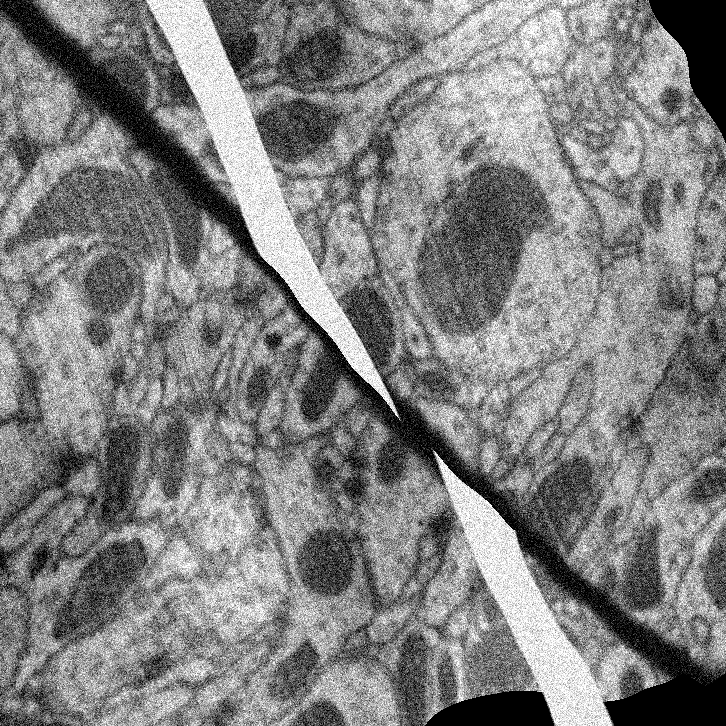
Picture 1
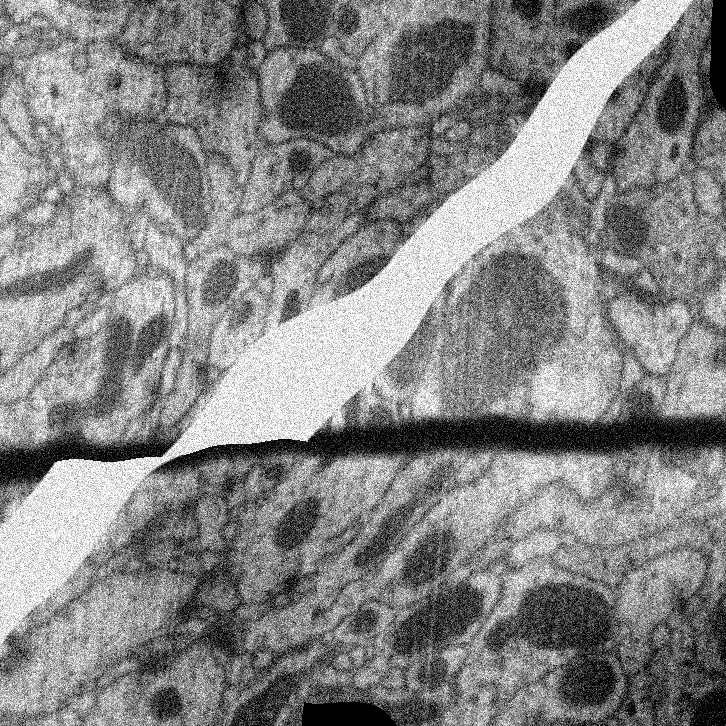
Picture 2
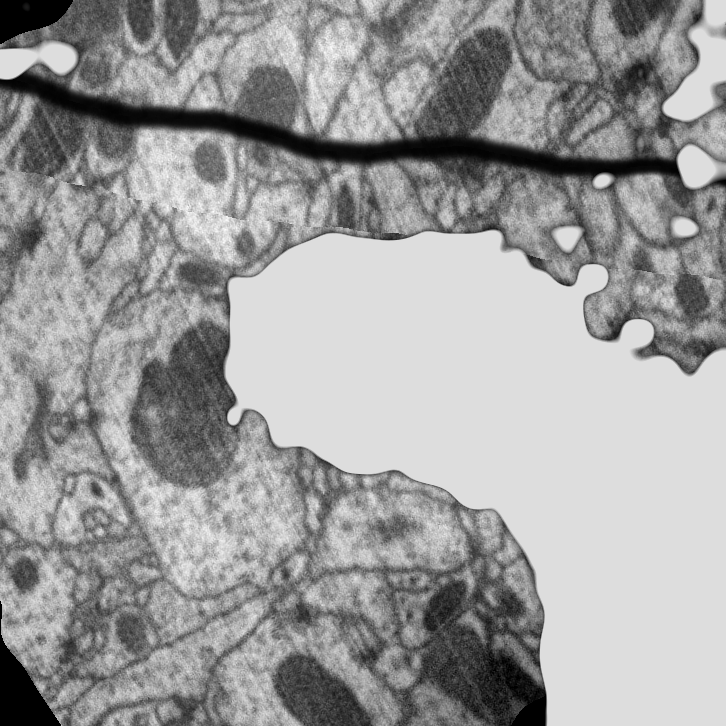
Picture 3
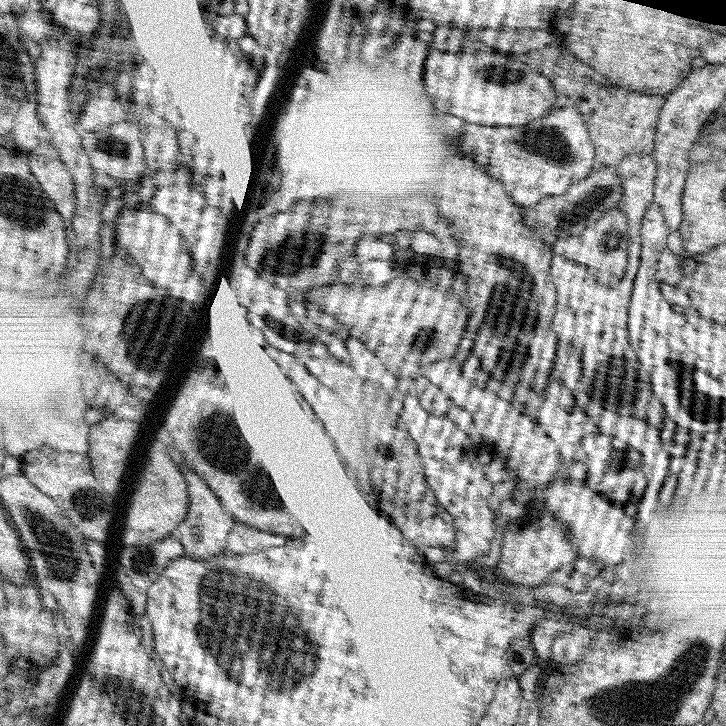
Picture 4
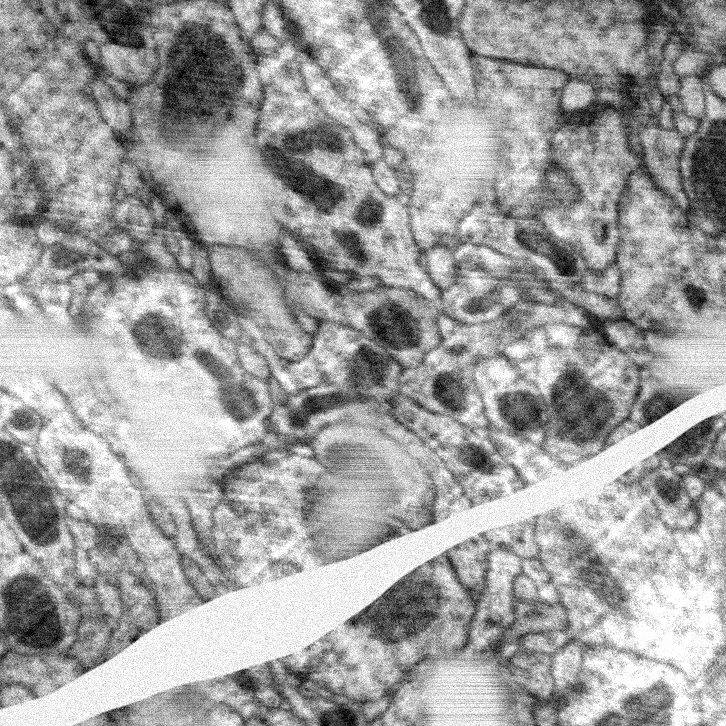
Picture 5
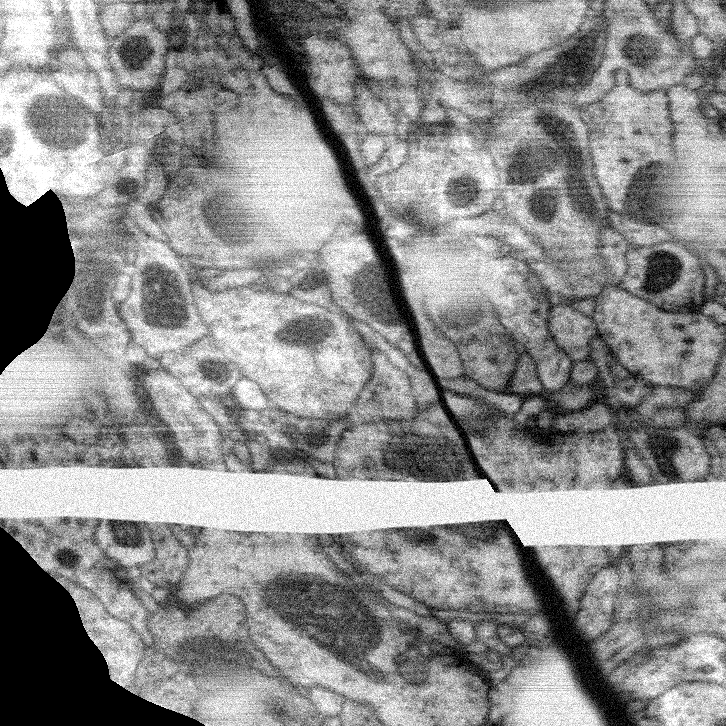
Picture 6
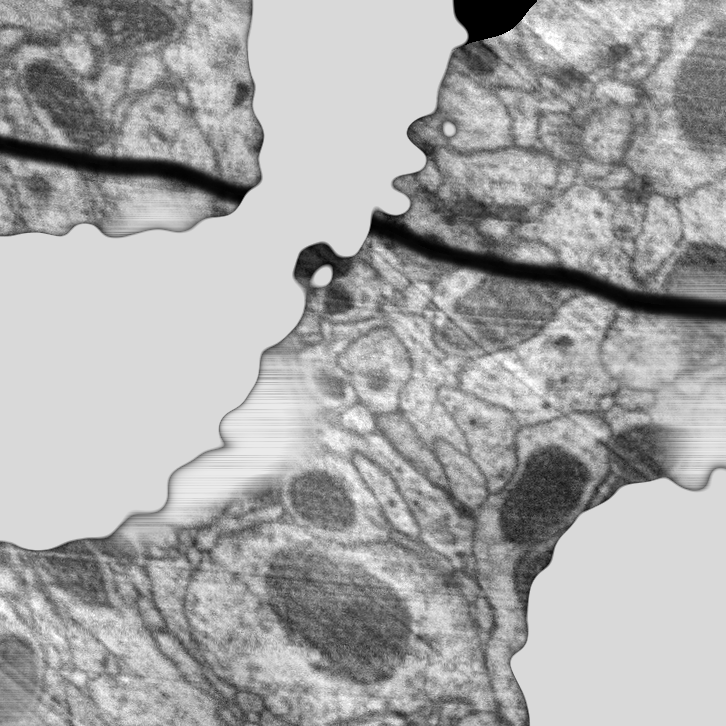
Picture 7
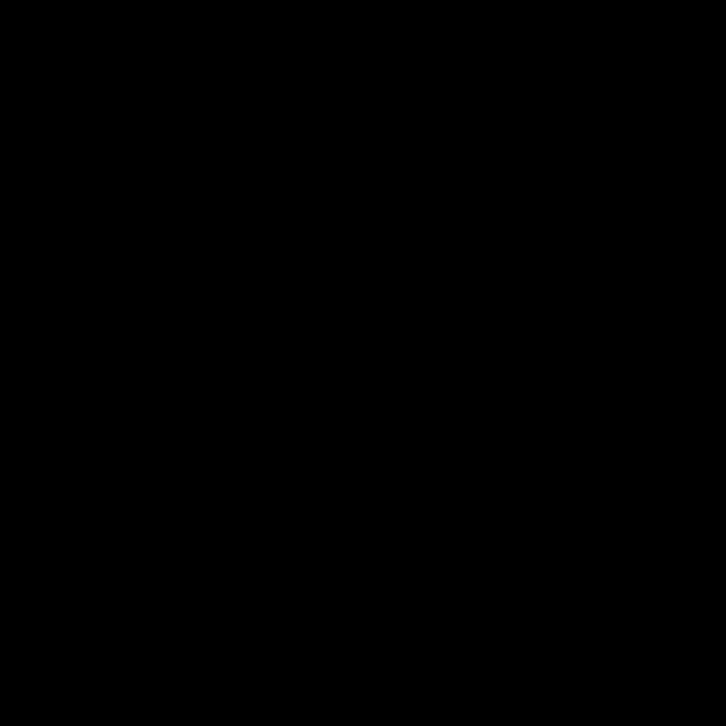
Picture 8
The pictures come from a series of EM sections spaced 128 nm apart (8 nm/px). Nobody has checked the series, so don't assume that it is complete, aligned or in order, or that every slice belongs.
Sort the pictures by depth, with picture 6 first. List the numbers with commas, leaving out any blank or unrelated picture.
6, 4, 3, 1, 7, 2, 5

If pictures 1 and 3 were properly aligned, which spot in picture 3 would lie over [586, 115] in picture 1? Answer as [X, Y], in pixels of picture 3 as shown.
[114, 546]

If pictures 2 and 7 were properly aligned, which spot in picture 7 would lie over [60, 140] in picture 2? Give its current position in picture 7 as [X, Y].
[527, 240]

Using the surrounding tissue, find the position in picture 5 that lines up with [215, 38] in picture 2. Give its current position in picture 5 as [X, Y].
[651, 309]

